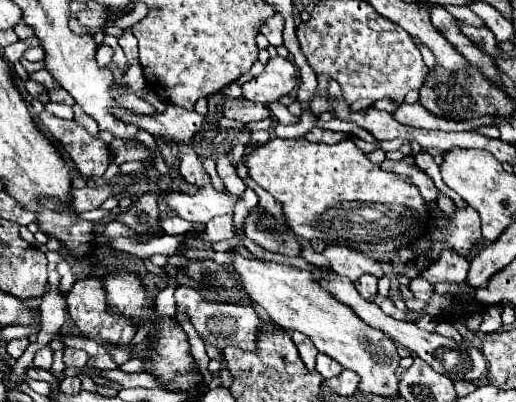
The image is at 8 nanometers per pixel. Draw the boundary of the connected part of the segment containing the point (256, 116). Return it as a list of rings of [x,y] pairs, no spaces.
[[[226,98],[224,104],[220,106],[220,114],[232,120],[238,120],[242,124],[254,122],[254,120],[264,120],[270,116],[268,108],[264,108],[262,104],[252,104],[244,98],[236,100],[236,98]]]

